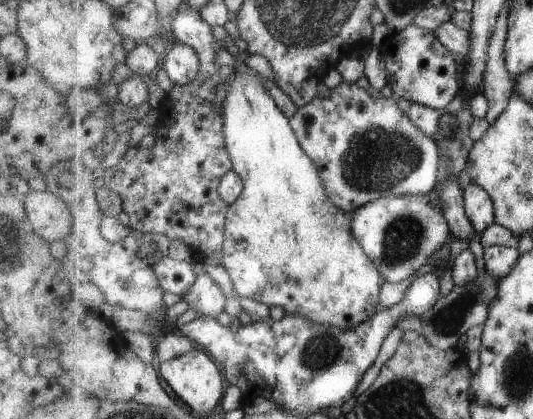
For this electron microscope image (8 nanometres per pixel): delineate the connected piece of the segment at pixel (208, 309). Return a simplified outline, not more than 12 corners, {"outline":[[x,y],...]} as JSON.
{"outline":[[205,268],[181,296],[201,316],[225,319],[229,295]]}

